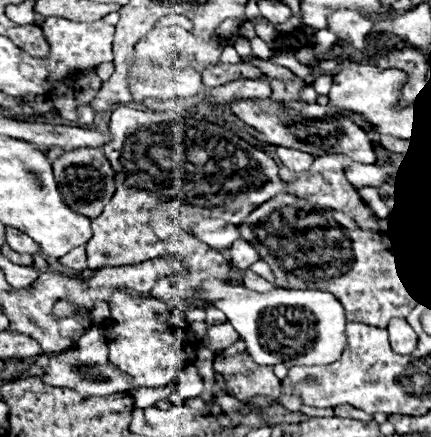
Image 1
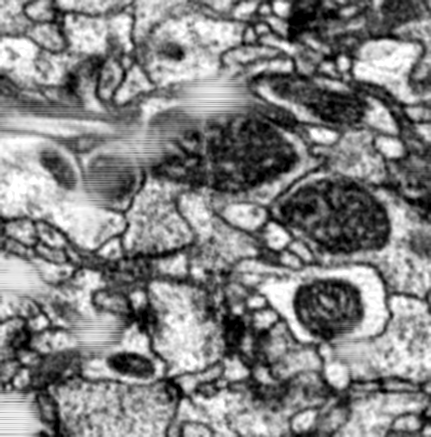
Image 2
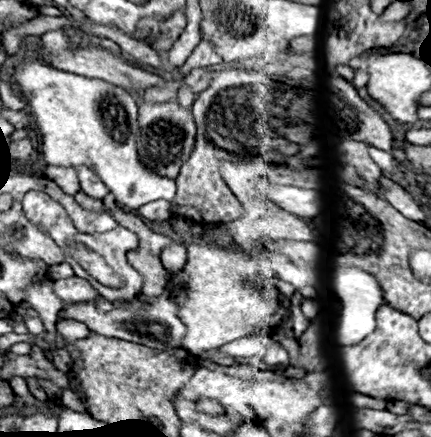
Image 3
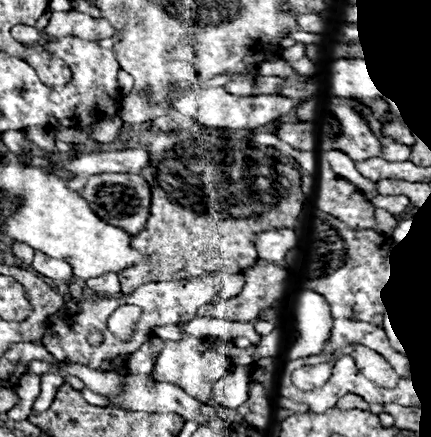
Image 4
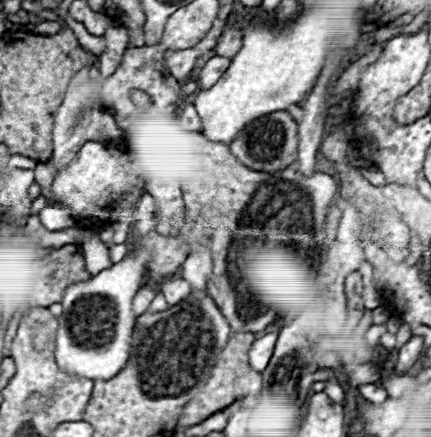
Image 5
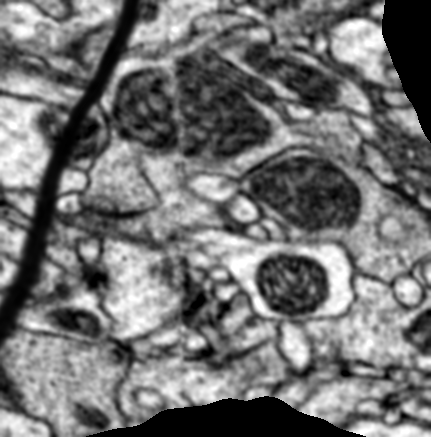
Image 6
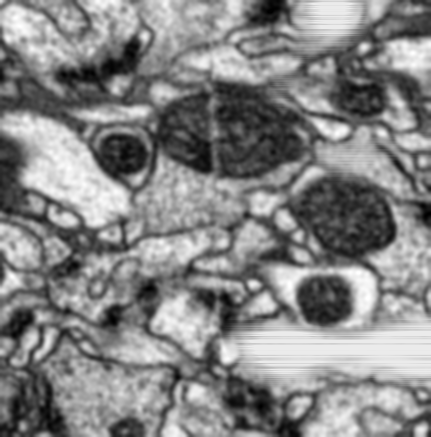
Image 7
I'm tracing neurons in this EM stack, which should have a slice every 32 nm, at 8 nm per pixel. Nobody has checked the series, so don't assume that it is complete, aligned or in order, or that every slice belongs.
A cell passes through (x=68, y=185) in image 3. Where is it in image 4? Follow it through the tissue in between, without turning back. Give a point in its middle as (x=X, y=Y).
(x=22, y=252)

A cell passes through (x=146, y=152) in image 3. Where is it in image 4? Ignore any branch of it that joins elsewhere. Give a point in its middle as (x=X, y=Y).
(x=121, y=200)

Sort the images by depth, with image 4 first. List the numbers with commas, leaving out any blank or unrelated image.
4, 7, 5, 1, 2, 6, 3

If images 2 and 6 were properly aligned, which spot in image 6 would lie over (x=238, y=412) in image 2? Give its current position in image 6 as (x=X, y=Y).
(x=193, y=381)

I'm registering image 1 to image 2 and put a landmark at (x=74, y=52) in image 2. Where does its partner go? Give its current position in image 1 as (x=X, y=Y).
(x=53, y=57)

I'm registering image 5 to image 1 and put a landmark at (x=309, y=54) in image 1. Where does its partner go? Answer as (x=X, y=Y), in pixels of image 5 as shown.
(x=364, y=379)

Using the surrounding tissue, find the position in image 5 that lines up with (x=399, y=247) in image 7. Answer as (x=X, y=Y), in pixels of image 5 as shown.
(x=134, y=402)

